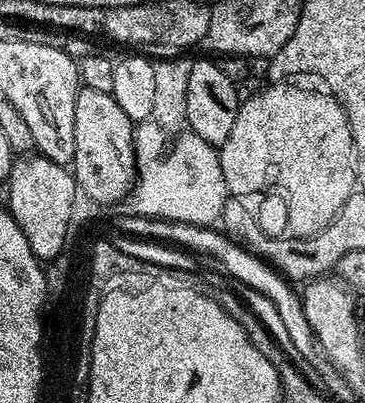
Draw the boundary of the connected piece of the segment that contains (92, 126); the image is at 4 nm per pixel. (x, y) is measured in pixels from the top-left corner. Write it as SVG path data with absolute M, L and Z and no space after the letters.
M80 87L73 106L75 158L73 170L79 173L83 187L96 200L116 196L130 197L136 184L135 131L133 121L117 106L111 93Z

